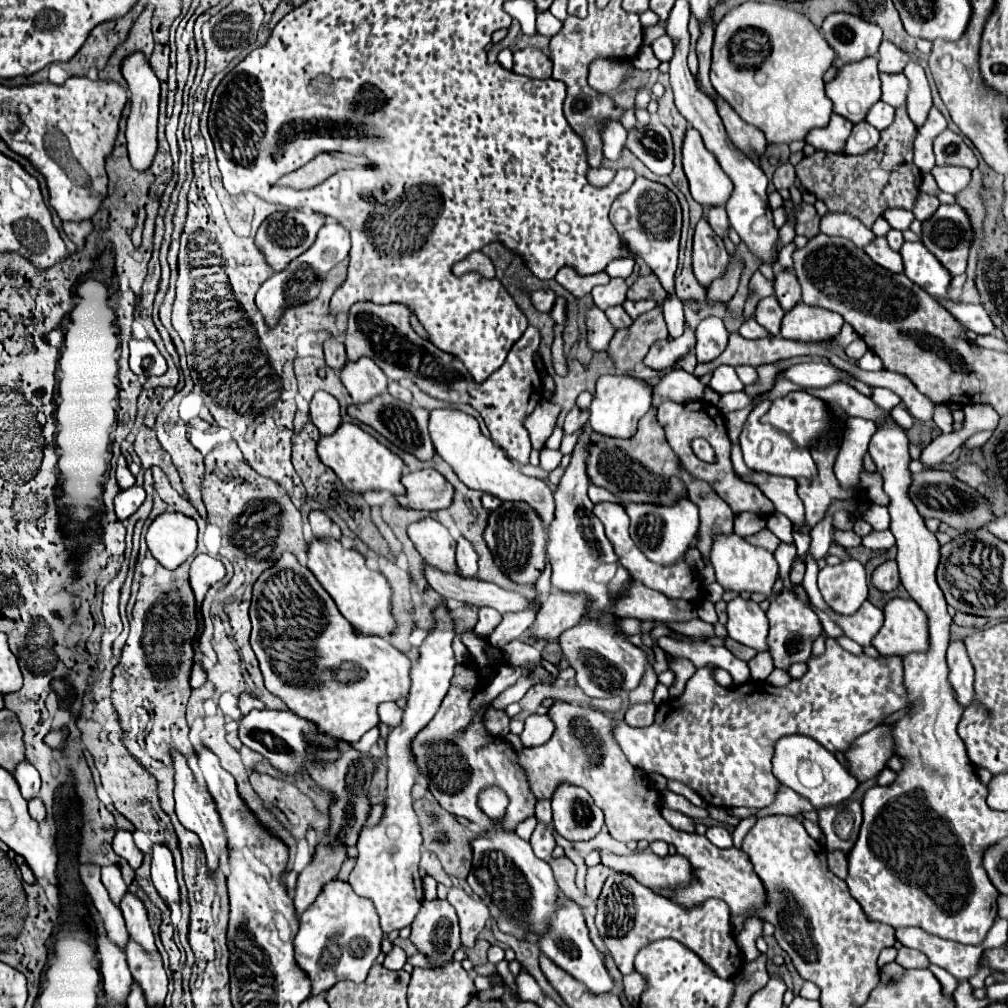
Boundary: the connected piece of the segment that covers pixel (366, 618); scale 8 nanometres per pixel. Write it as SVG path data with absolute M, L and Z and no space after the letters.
M316 540L308 550L308 568L322 584L322 588L334 598L342 616L364 636L390 638L396 632L396 620L392 614L392 588L388 580L366 566L366 560L354 548L344 548L336 540Z

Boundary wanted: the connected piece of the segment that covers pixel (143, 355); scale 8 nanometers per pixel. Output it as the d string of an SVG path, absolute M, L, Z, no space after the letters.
M150 338L130 340L130 368L138 376L160 376L166 372L166 360Z

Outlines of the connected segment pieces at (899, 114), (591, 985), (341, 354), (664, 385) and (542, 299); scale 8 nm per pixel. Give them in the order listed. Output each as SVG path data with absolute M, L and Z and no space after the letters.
M906 106L896 110L896 120L890 128L882 130L882 138L876 148L864 156L814 152L806 156L796 166L796 176L800 184L822 200L830 212L844 212L858 218L866 228L872 228L876 218L880 218L886 208L906 208L914 210L918 188L922 182L922 172L912 160L912 144L916 138L916 126L908 118Z
M576 904L570 906L562 906L552 924L550 924L550 932L544 934L540 940L540 950L562 970L566 970L570 976L574 976L580 984L584 984L592 994L608 994L614 988L612 976L608 974L602 954L596 950L596 946L592 944L590 936L588 936L588 928L584 922L584 916L580 912L580 908Z
M330 338L330 340L324 342L324 356L326 356L326 364L330 368L334 368L336 372L342 370L346 366L346 362L348 362L344 344L338 344L334 338Z
M672 368L666 376L662 376L656 384L656 400L654 406L658 408L662 402L690 402L700 400L704 394L704 384L686 370Z
M536 290L536 292L532 292L532 302L540 312L552 312L554 300L556 300L554 290Z

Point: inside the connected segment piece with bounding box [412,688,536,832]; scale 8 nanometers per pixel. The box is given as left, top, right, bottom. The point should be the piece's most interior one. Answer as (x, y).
(459, 766)

